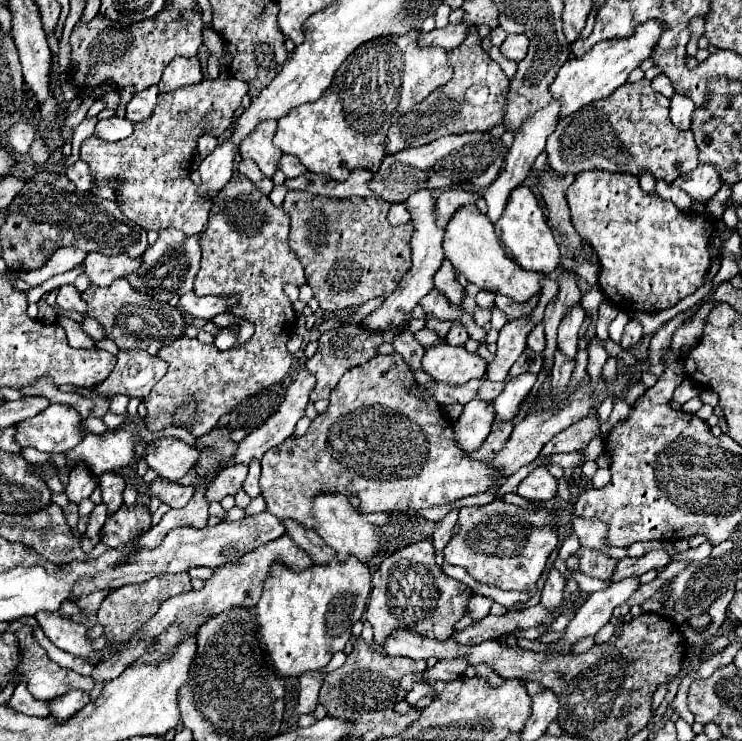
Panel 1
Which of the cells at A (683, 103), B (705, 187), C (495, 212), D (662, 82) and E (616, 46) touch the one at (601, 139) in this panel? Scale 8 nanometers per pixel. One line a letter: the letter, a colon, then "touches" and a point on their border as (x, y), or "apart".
A: touches (672, 122)
B: touches (687, 173)
C: touches (550, 133)
D: touches (658, 91)
E: touches (593, 101)

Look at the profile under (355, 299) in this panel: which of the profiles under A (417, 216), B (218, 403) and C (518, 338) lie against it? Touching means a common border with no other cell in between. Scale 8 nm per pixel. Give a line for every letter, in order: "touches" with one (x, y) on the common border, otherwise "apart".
A: touches (411, 261)
B: touches (289, 226)
C: apart

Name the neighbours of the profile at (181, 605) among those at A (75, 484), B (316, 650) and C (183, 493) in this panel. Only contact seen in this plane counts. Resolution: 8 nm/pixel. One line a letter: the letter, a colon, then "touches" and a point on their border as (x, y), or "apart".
A: apart
B: touches (270, 574)
C: apart

